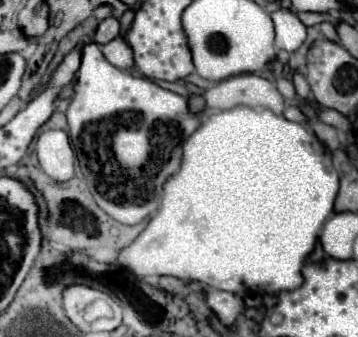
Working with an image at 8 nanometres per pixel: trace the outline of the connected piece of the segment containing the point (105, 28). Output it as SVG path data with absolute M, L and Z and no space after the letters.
M110 16L104 22L100 22L100 26L98 26L96 34L94 34L94 42L106 44L108 40L114 40L118 34L120 34L120 22L118 22L118 18Z

